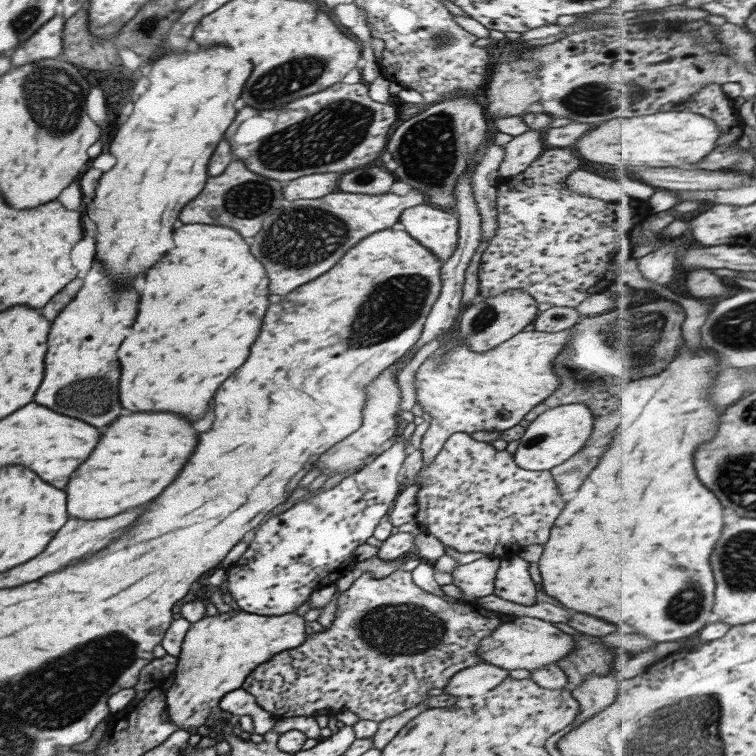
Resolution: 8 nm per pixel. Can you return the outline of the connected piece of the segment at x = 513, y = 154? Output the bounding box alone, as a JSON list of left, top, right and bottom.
[497,130,543,178]

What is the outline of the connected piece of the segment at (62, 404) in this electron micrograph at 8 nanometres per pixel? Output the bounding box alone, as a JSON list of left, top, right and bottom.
[33,262,137,428]

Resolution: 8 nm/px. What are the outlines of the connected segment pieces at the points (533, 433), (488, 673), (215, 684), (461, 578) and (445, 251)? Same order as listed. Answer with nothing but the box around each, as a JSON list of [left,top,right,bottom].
[[512,403,593,471],[439,662,508,698],[165,608,310,734],[451,556,500,600],[397,202,458,263]]

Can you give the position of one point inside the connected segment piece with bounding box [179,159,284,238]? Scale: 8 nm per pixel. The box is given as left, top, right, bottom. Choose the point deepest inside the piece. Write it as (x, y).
(240, 199)

